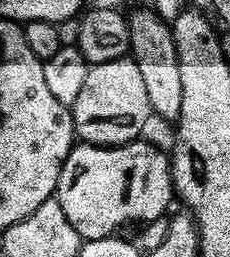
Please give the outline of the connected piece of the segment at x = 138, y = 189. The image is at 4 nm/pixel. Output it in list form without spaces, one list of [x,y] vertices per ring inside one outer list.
[[[145,139],[120,146],[75,144],[60,171],[56,200],[64,207],[68,223],[86,241],[112,237],[129,221],[154,221],[167,216],[170,197],[175,196],[170,159]]]

